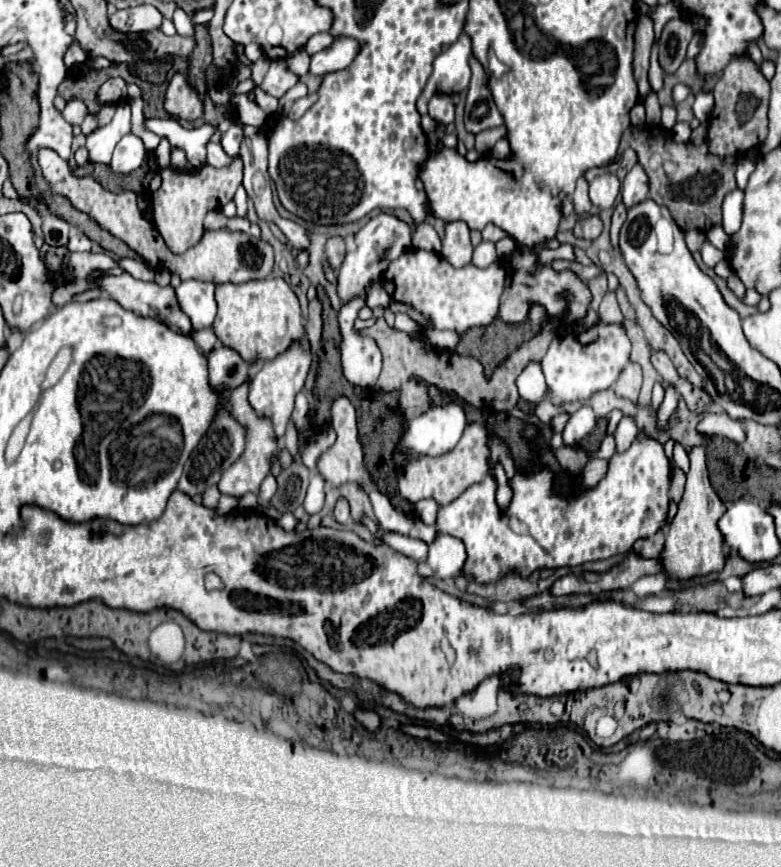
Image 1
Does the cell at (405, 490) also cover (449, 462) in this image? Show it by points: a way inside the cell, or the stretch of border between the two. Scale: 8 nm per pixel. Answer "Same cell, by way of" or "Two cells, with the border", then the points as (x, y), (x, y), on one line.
Same cell, by way of (427, 481), (450, 469)

